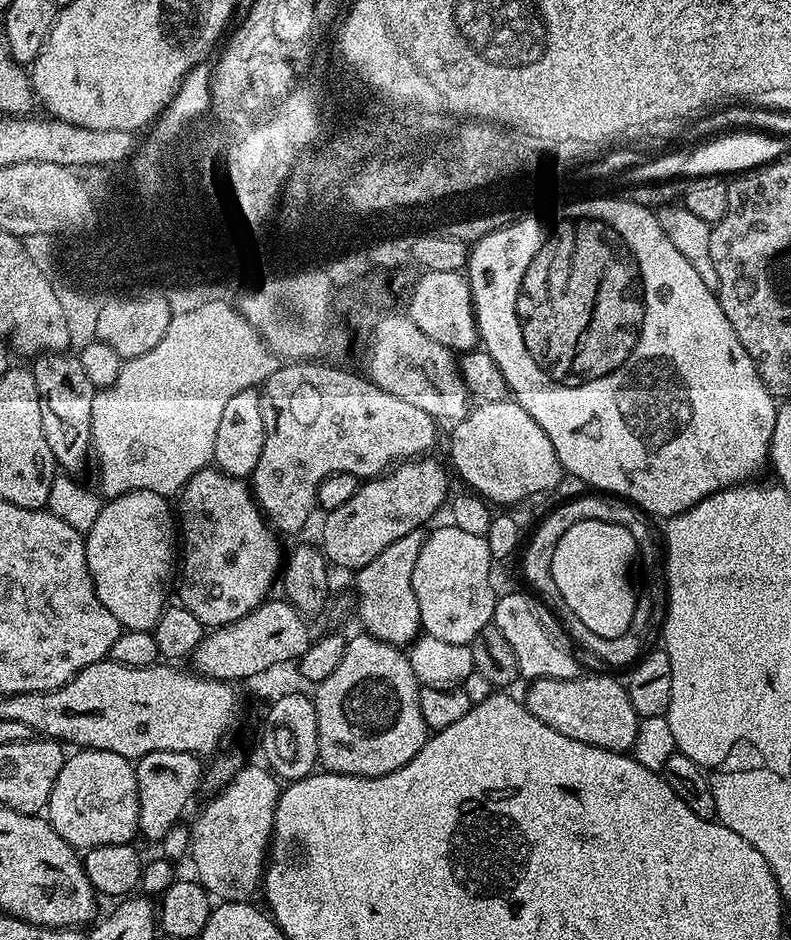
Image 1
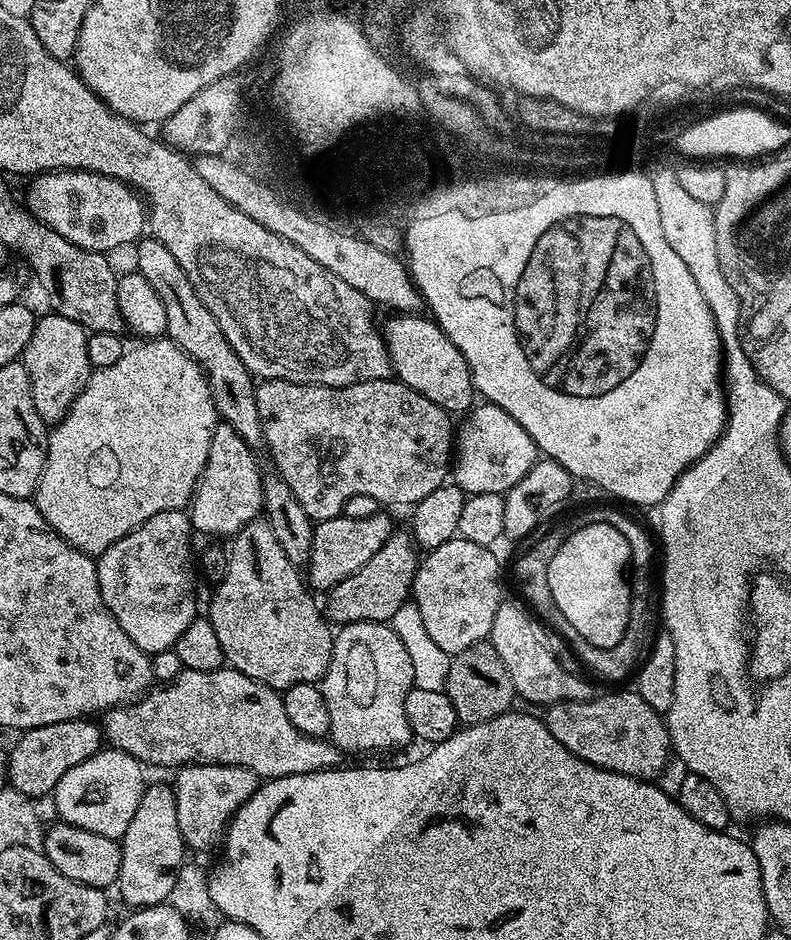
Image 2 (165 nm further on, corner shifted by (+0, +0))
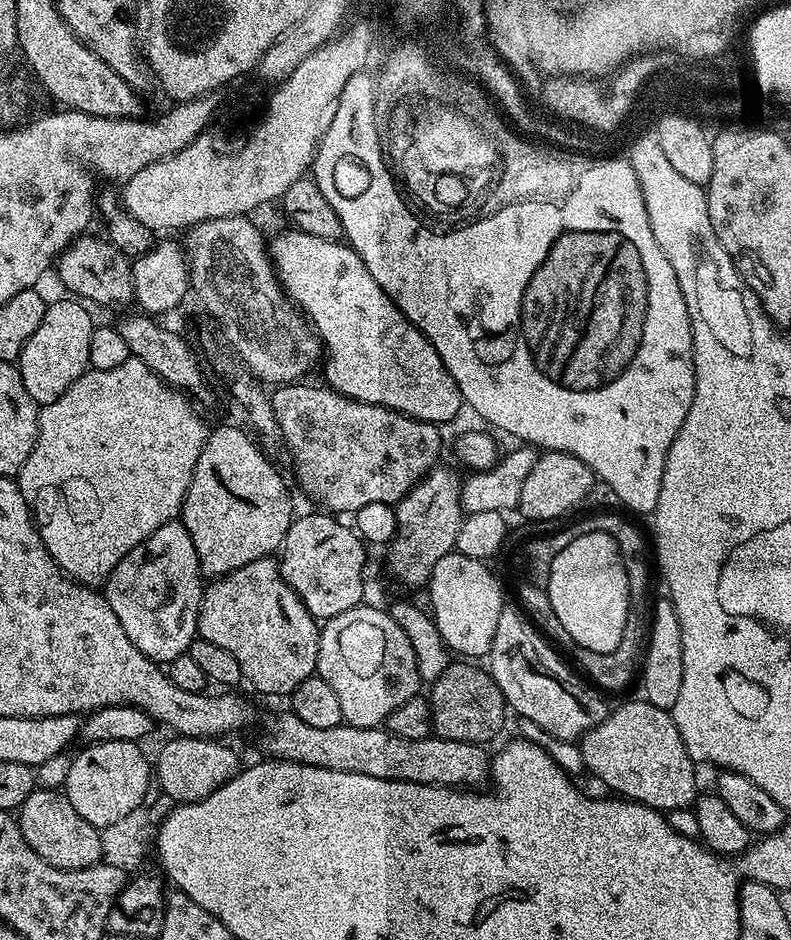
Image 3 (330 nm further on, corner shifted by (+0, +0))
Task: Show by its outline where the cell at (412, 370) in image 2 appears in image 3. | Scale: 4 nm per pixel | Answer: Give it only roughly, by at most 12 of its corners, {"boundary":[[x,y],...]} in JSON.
{"boundary":[[270,240],[346,398],[444,426],[438,350],[351,246]]}

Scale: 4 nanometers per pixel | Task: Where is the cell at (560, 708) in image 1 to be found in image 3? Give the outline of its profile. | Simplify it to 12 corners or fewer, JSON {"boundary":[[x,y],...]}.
{"boundary":[[628,700],[578,741],[625,800],[672,814],[696,768],[669,709]]}

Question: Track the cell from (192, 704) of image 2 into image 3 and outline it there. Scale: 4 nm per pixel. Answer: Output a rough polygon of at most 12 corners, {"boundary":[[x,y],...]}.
{"boundary":[[291,710],[267,755],[346,774],[472,790],[478,744],[398,738],[387,727],[317,730]]}

